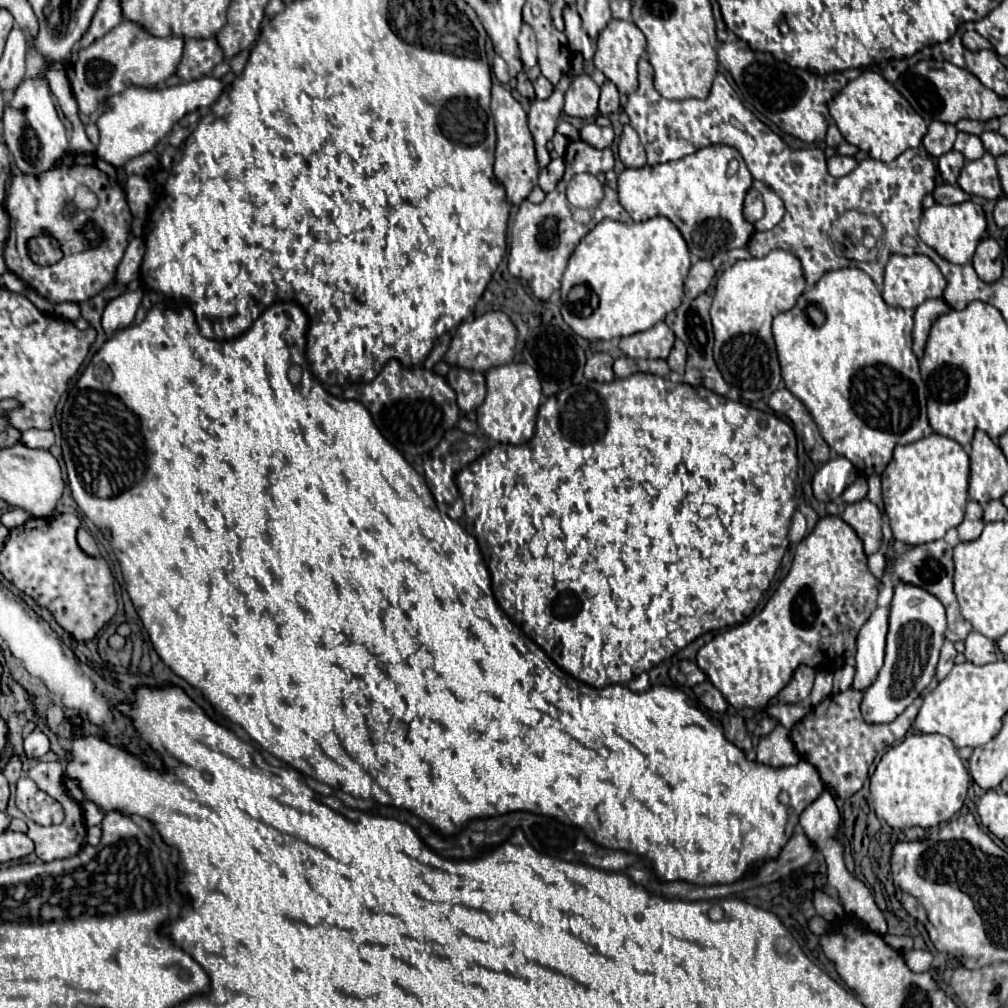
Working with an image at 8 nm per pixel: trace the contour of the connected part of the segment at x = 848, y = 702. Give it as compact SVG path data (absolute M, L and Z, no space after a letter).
M855 688L831 694L791 728L791 740L799 756L817 768L825 788L837 800L845 800L853 796L857 790L861 790L875 756L879 752L885 752L891 744L905 738L921 706L921 698L917 698L891 724L867 724L861 714L861 700L863 692Z

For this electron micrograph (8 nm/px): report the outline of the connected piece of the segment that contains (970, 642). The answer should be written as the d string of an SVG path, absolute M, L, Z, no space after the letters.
M971 630L965 638L965 658L973 664L989 664L995 662L995 642Z

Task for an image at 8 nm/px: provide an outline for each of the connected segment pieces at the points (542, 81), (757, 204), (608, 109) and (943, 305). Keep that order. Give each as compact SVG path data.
M539 76L533 86L535 86L537 100L547 100L547 96L551 96L551 92L553 92L553 86L551 86L551 82L545 76Z
M750 188L745 198L745 218L749 222L757 222L764 216L764 202L761 193L754 188Z
M605 82L601 86L601 100L599 100L599 112L603 116L611 114L611 112L619 112L619 92L617 92L617 86L611 84L611 82Z
M935 298L935 300L925 300L917 310L915 310L915 330L913 330L913 352L917 358L923 356L923 348L925 348L925 340L929 336L931 324L943 316L951 312L951 308L947 306L947 302L943 298Z

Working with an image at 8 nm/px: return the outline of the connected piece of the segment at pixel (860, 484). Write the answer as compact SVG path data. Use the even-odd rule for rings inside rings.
M859 478L859 480L855 480L855 482L843 492L843 500L845 500L847 504L859 502L859 500L863 500L863 498L867 496L867 492L869 492L867 480L865 480L865 478Z

